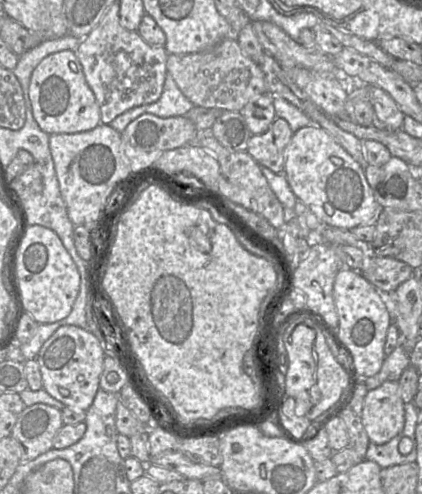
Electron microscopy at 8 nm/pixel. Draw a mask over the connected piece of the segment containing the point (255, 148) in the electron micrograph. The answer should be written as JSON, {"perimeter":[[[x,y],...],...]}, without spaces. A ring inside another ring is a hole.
{"perimeter":[[[275,118],[269,128],[262,134],[253,135],[246,152],[261,166],[275,173],[283,173],[283,152],[292,137],[293,131],[286,120]]]}

